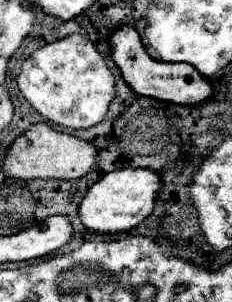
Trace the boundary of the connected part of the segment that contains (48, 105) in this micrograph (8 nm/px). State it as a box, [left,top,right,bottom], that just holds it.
[16,35,114,129]

